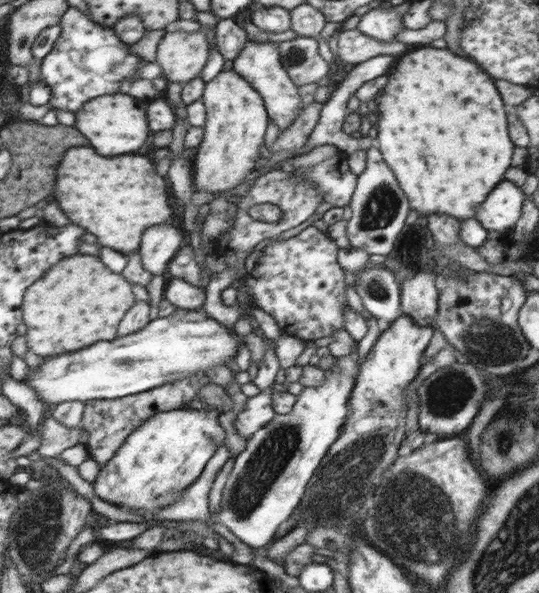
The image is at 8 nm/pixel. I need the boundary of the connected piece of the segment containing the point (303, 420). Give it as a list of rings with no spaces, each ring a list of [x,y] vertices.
[[[354,348],[348,356],[336,358],[332,370],[324,371],[324,380],[320,386],[304,387],[296,396],[296,402],[292,404],[290,413],[274,414],[268,425],[250,436],[245,450],[234,458],[234,465],[222,486],[220,508],[217,512],[208,515],[208,522],[226,526],[228,532],[232,532],[240,542],[256,552],[262,552],[263,547],[276,537],[280,524],[292,515],[296,504],[300,502],[300,496],[304,494],[311,477],[318,470],[320,461],[338,438],[338,430],[348,412],[344,400],[348,400],[352,388],[352,368],[356,366],[356,357],[358,357],[358,348]]]

